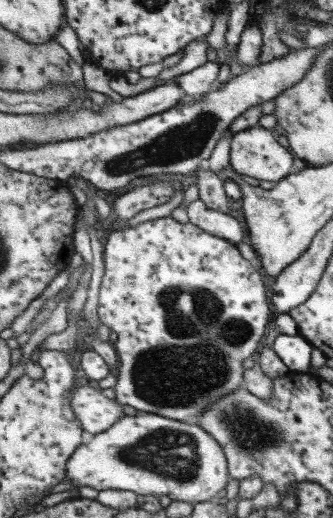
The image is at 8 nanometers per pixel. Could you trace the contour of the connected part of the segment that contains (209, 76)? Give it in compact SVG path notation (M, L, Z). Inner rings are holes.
M207 61L205 65L191 70L180 76L173 77L177 85L183 89L184 94L201 98L205 94L209 94L211 90L215 90L219 85L219 62Z

